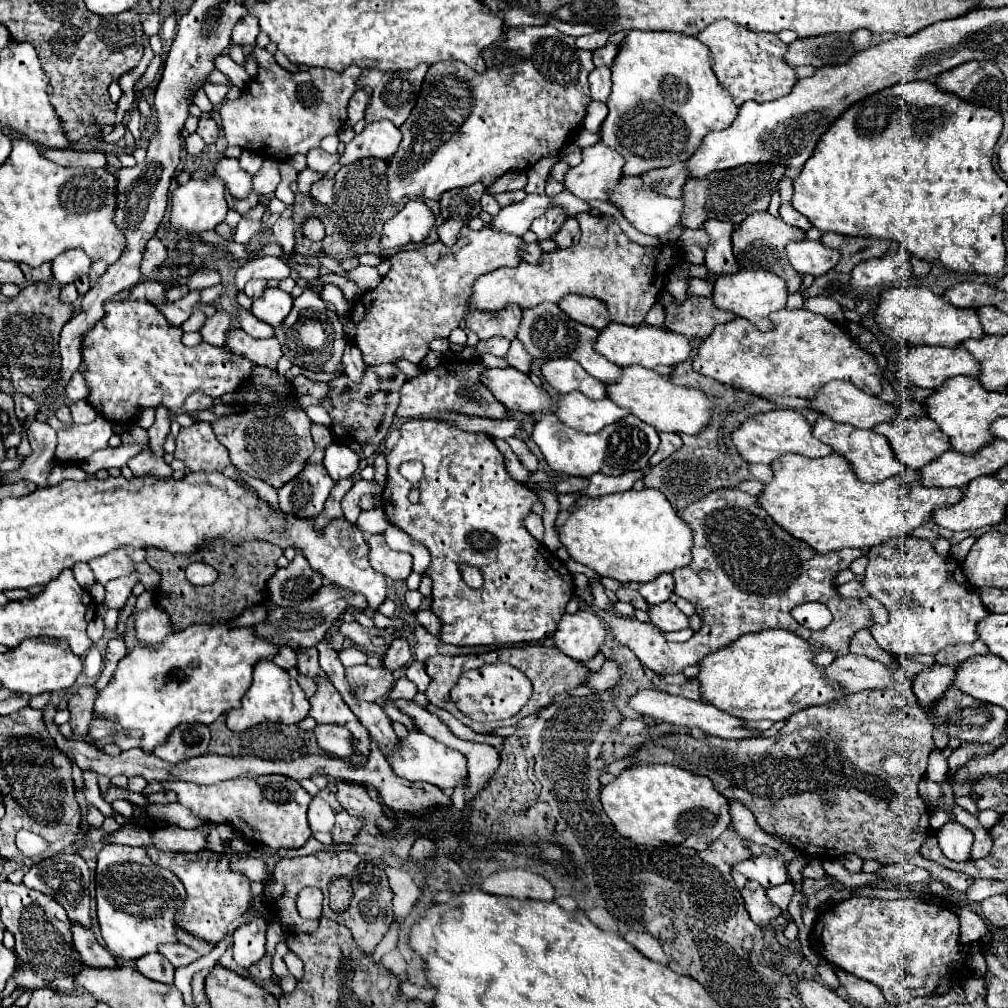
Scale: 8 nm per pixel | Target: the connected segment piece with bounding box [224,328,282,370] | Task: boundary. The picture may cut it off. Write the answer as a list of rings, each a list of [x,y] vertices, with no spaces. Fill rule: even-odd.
[[[230,328],[226,332],[224,350],[228,350],[234,356],[242,356],[246,360],[252,360],[258,366],[266,366],[272,370],[272,364],[276,364],[282,356],[280,344],[276,338],[252,338],[240,328]]]

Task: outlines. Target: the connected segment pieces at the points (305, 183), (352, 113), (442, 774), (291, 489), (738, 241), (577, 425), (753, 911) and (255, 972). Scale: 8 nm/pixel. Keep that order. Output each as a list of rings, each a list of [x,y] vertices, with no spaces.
[[[305,168],[300,171],[297,176],[298,190],[303,194],[308,194],[310,196],[310,186],[315,182],[315,180],[319,180],[322,177],[324,177],[324,173]]]
[[[356,90],[354,96],[350,98],[350,104],[348,104],[348,124],[350,126],[354,126],[358,120],[364,118],[366,104],[368,104],[368,96],[364,94],[364,90]]]
[[[408,732],[408,736],[396,744],[396,750],[388,758],[388,762],[392,764],[392,770],[406,780],[428,782],[442,790],[466,784],[466,758],[460,752],[444,746],[442,742],[436,742],[424,732]]]
[[[306,464],[304,470],[282,488],[278,488],[278,506],[284,514],[314,518],[324,508],[324,502],[334,486],[322,464]]]
[[[762,210],[758,214],[752,214],[748,216],[738,228],[736,232],[732,234],[732,244],[734,244],[734,256],[740,264],[740,268],[748,268],[748,270],[766,270],[766,272],[772,272],[780,278],[786,280],[786,288],[788,288],[788,294],[794,294],[800,290],[802,286],[802,274],[796,272],[786,256],[786,244],[788,242],[798,242],[798,240],[804,240],[806,238],[806,232],[796,228],[796,226],[790,226],[786,222],[782,222],[782,218],[774,218],[770,212]]]
[[[576,390],[576,392],[560,394],[560,398],[556,400],[554,414],[564,426],[570,426],[578,432],[594,434],[600,432],[604,426],[624,418],[628,410],[610,402],[610,398],[592,400]]]
[[[748,880],[742,888],[742,898],[746,902],[746,910],[750,912],[750,918],[760,924],[762,928],[768,928],[768,922],[776,916],[780,916],[780,908],[772,904],[764,892],[764,888],[758,882]]]
[[[264,954],[264,958],[260,958],[260,962],[256,962],[254,966],[250,966],[248,972],[250,972],[250,976],[254,980],[260,980],[260,982],[270,980],[270,976],[272,976],[272,956]]]

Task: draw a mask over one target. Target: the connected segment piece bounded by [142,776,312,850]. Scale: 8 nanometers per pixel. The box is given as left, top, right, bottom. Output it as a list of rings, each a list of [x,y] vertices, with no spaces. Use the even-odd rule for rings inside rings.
[[[260,776],[256,780],[236,778],[212,786],[194,782],[148,782],[142,794],[148,796],[150,790],[174,790],[178,794],[178,802],[190,808],[196,816],[202,816],[206,822],[232,822],[242,836],[274,850],[300,848],[312,834],[306,820],[306,810],[312,796],[298,782],[284,776]]]

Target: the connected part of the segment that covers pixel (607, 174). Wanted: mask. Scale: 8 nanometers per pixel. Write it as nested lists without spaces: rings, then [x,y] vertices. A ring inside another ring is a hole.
[[[602,142],[582,148],[582,162],[566,172],[564,190],[582,200],[604,200],[608,188],[616,186],[622,176],[622,164],[620,154]]]

